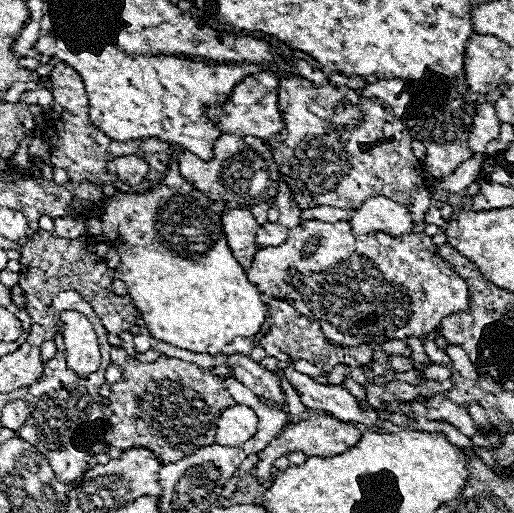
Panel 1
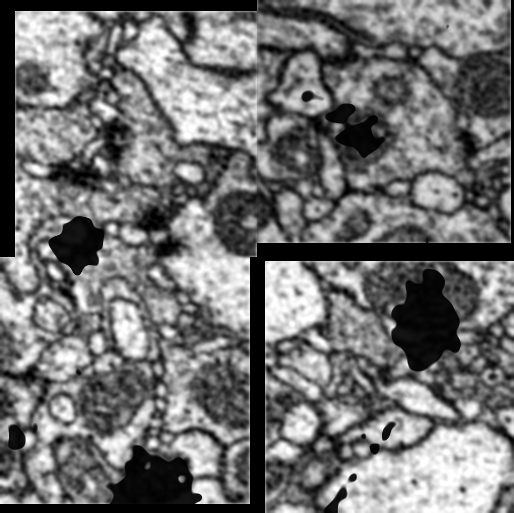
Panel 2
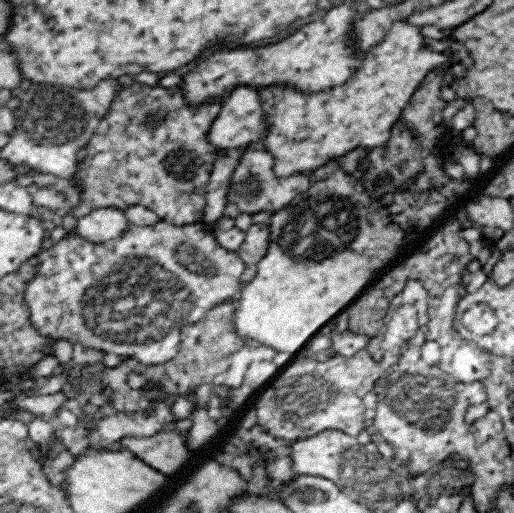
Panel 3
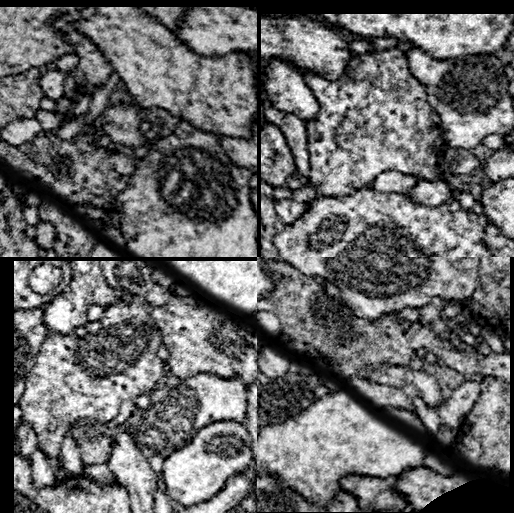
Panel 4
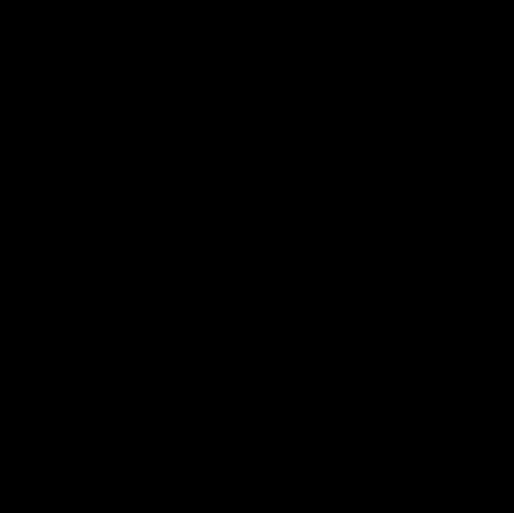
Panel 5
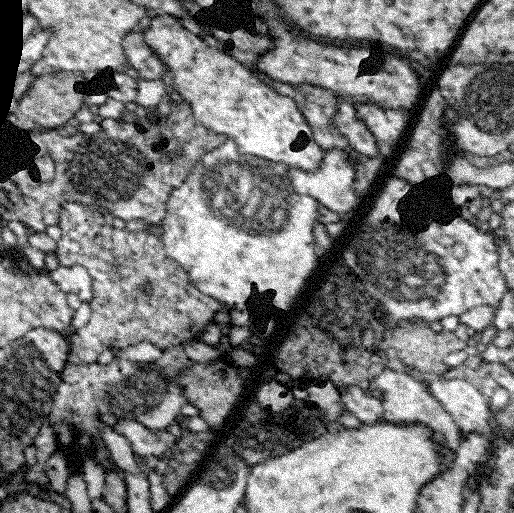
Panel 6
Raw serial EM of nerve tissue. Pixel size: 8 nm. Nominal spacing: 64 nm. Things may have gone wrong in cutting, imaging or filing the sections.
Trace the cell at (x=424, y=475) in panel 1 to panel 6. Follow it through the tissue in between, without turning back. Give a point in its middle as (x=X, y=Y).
(x=307, y=495)

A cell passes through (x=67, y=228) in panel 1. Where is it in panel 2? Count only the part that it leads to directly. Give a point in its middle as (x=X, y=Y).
(x=134, y=236)

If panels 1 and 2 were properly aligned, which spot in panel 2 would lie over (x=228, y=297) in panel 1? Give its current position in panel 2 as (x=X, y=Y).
(x=288, y=294)

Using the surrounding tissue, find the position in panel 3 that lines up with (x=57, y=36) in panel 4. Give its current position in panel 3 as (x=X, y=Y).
(x=456, y=67)

